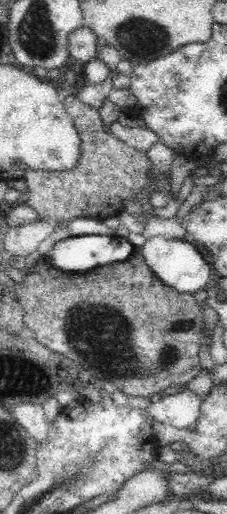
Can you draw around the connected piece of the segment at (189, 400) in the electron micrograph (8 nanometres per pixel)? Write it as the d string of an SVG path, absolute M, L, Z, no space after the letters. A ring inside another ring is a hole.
M183 390L174 395L163 396L155 404L151 402L145 410L153 421L187 431L199 417L199 406L199 399Z

